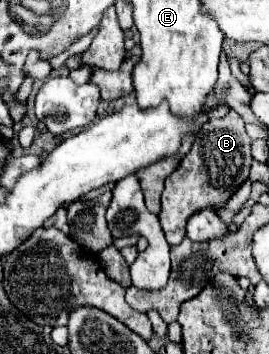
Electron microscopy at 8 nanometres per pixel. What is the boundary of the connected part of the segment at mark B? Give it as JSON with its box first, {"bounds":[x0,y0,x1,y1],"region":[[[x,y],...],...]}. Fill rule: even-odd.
{"bounds":[158,111,252,245],"region":[[[228,111],[222,119],[212,119],[200,127],[192,151],[180,161],[178,169],[164,183],[162,209],[158,219],[170,245],[182,243],[190,215],[202,209],[220,209],[248,179],[252,165],[250,143],[252,139],[244,129],[244,121],[234,111]]]}

